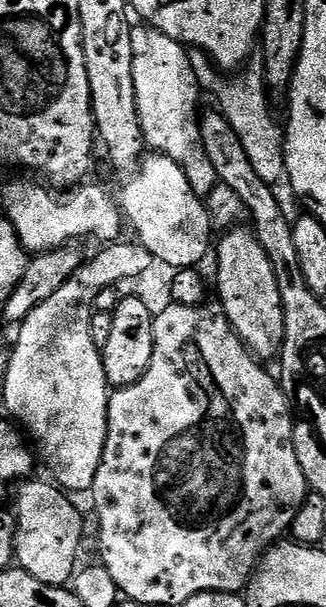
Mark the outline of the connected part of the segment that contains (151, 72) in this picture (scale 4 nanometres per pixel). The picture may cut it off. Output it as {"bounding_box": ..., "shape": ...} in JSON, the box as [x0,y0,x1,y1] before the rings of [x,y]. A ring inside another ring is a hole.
{"bounding_box":[131,24,219,199],"shape":[[[137,24],[131,30],[131,52],[135,100],[146,147],[178,162],[185,169],[195,196],[208,199],[208,194],[218,189],[219,183],[215,164],[211,164],[205,151],[199,148],[201,132],[196,106],[199,87],[186,47],[148,24]]]}

